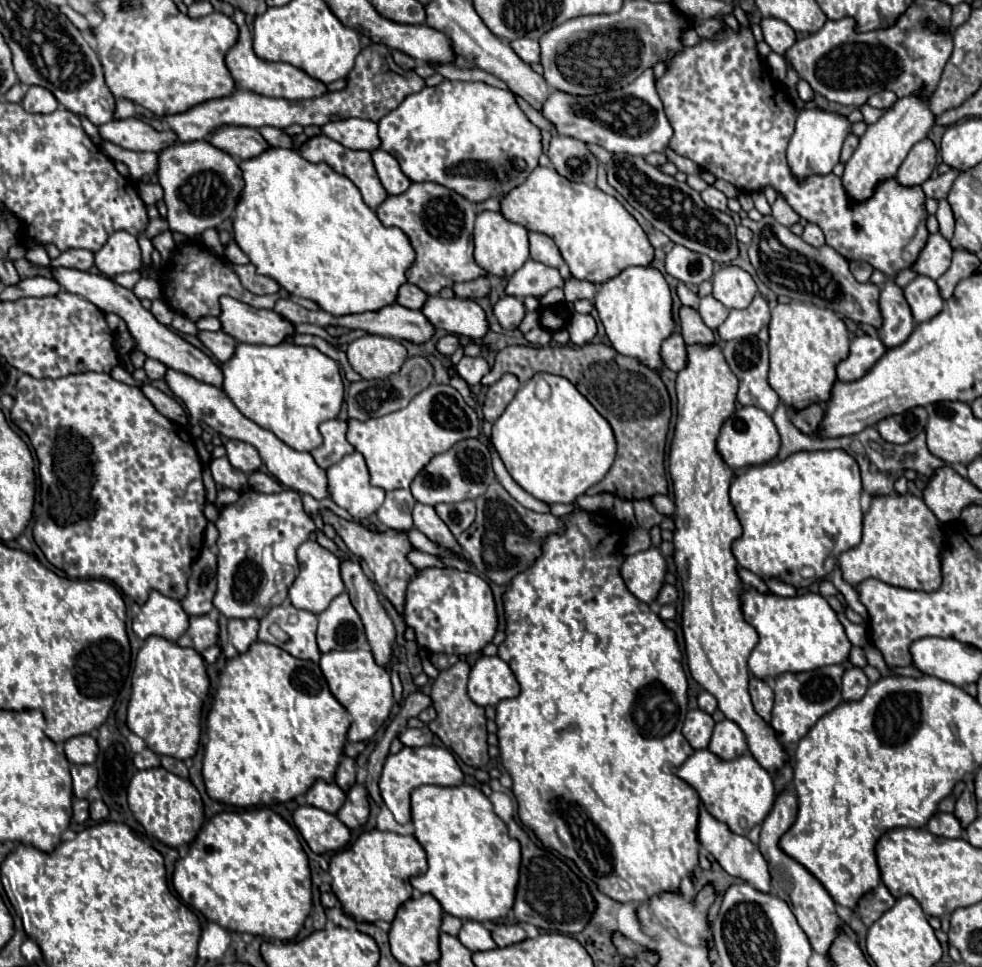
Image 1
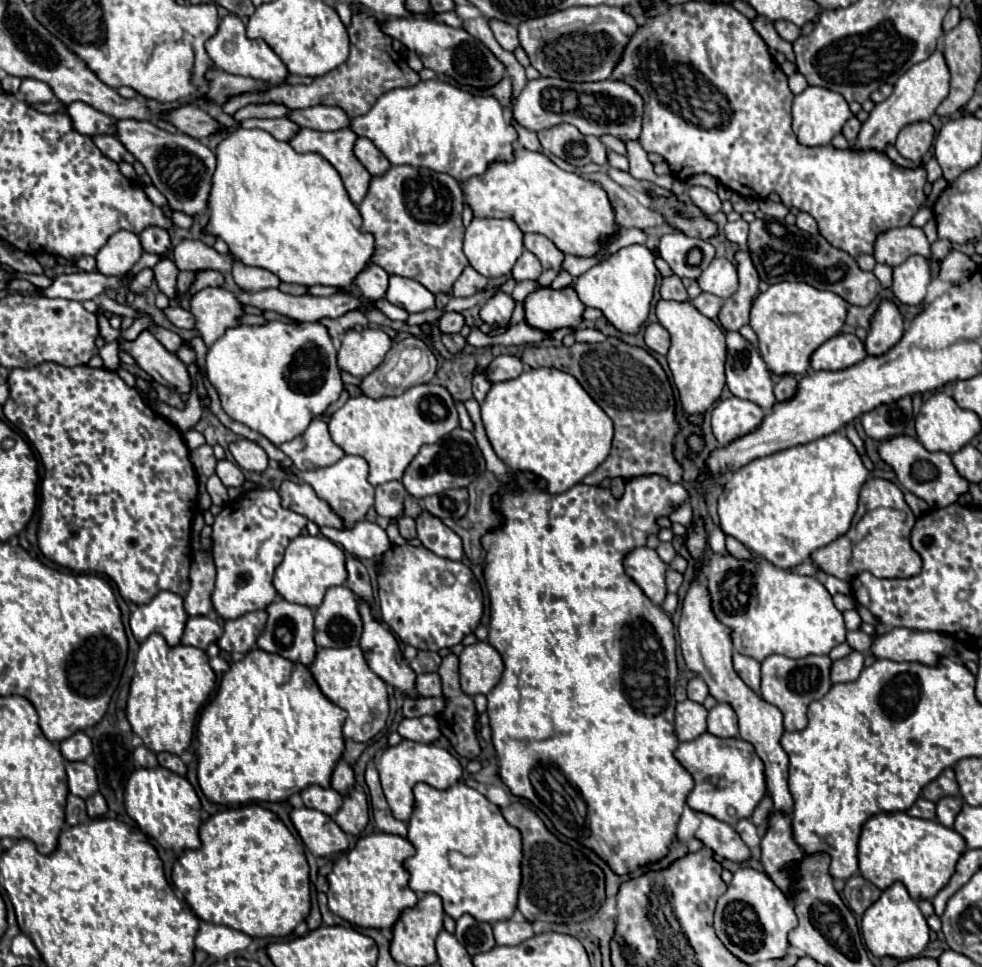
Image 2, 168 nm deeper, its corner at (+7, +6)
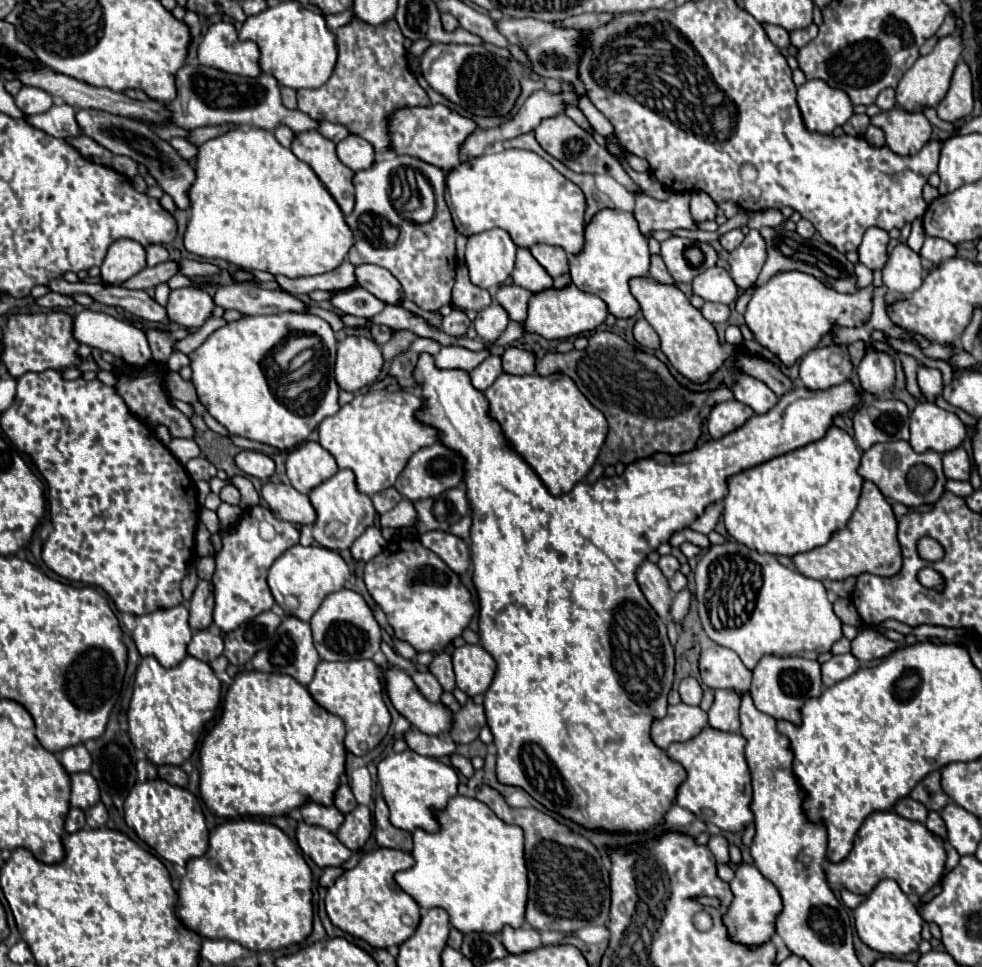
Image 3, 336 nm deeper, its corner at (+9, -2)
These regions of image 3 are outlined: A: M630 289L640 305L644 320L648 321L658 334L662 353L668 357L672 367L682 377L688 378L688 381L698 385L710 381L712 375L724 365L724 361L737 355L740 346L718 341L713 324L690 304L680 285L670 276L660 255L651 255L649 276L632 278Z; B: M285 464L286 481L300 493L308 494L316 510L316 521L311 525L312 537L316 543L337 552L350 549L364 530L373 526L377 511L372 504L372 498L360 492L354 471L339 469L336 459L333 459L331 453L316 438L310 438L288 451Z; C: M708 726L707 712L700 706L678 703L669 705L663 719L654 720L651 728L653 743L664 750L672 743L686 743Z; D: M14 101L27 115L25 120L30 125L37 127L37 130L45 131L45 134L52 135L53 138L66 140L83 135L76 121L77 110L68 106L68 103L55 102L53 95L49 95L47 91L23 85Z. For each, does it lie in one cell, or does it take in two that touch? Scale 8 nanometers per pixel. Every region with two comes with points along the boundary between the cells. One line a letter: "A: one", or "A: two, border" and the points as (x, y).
A: two, border (648, 276), (663, 284), (675, 284)
B: two, border (339, 469), (316, 485), (308, 494)
C: one
D: two, border (54, 101), (44, 112), (27, 116)

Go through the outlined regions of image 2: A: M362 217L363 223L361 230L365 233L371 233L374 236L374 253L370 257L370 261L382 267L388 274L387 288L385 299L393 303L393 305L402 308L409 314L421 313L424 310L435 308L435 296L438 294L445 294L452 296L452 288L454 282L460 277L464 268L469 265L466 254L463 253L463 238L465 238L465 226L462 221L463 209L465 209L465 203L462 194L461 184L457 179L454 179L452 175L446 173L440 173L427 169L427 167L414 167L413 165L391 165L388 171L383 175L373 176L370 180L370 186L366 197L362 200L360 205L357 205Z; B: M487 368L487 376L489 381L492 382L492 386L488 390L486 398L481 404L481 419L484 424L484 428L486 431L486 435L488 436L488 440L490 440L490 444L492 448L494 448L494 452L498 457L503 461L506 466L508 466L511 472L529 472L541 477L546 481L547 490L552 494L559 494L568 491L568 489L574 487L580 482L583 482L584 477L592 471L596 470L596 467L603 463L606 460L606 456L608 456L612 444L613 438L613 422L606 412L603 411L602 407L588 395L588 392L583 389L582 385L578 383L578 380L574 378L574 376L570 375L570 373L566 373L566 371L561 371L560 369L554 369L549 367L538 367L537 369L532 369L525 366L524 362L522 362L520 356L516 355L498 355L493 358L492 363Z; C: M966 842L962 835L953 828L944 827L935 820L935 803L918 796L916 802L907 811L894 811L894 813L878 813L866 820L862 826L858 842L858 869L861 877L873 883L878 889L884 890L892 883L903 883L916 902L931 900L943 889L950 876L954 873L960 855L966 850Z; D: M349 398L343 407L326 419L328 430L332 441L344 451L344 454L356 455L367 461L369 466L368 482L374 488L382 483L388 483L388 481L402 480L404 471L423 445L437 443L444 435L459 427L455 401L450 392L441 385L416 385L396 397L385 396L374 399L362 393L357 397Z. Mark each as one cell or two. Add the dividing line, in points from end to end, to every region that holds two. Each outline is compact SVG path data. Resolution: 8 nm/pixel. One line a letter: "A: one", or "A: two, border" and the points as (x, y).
A: two, border (389, 274), (400, 274), (413, 278), (435, 295)
B: two, border (528, 367), (514, 378), (492, 383)
C: two, border (904, 812), (911, 816), (934, 820)
D: one

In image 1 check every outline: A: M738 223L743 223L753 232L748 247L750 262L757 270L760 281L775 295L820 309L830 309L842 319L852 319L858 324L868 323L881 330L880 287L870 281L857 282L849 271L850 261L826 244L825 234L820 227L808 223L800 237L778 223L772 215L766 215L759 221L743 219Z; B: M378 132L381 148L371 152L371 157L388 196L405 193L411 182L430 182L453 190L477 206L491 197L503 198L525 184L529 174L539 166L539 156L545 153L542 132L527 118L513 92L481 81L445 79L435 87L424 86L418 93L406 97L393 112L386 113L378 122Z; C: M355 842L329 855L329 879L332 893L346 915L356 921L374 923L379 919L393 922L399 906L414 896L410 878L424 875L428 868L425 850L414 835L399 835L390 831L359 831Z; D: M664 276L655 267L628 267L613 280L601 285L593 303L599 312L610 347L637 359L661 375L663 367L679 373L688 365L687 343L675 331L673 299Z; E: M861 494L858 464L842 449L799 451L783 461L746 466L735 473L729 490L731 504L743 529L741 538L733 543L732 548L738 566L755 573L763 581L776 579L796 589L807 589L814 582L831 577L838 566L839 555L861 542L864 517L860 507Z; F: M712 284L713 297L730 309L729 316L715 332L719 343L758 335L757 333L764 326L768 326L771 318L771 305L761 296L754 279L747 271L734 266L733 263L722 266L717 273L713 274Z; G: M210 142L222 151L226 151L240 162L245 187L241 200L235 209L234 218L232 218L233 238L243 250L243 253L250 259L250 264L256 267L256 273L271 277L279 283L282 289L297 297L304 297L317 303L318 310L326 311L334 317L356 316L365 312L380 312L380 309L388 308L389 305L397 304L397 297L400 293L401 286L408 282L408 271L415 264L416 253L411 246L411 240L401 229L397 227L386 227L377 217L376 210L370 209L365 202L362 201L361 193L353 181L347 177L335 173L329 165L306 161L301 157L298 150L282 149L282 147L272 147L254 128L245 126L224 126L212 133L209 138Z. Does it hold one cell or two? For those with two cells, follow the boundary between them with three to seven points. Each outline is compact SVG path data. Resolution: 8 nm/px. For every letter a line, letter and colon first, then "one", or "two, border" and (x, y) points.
A: two, border (800, 237), (812, 246), (825, 244)
B: two, border (379, 148), (388, 152), (396, 160), (400, 170), (412, 181)
C: one
D: two, border (673, 334), (660, 347), (660, 357), (665, 366)
E: one
F: two, border (759, 294), (745, 308), (733, 308), (730, 310)
G: two, border (272, 147), (259, 156), (239, 161)

